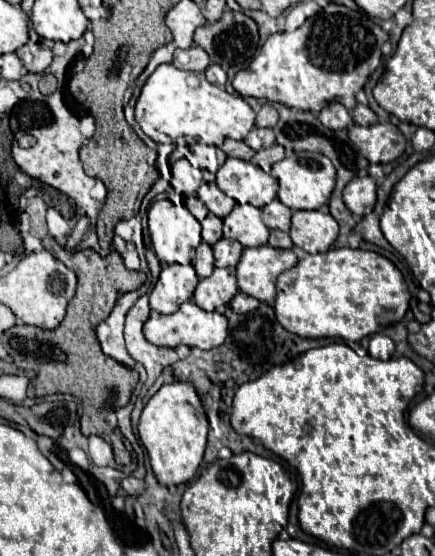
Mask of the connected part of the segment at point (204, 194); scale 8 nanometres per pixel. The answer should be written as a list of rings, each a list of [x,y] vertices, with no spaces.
[[[211,182],[211,184],[203,184],[203,186],[199,188],[197,194],[199,194],[201,202],[203,202],[215,216],[219,216],[219,218],[225,218],[225,216],[233,210],[233,206],[235,206],[233,198],[225,196],[225,194],[217,188],[215,182]]]

